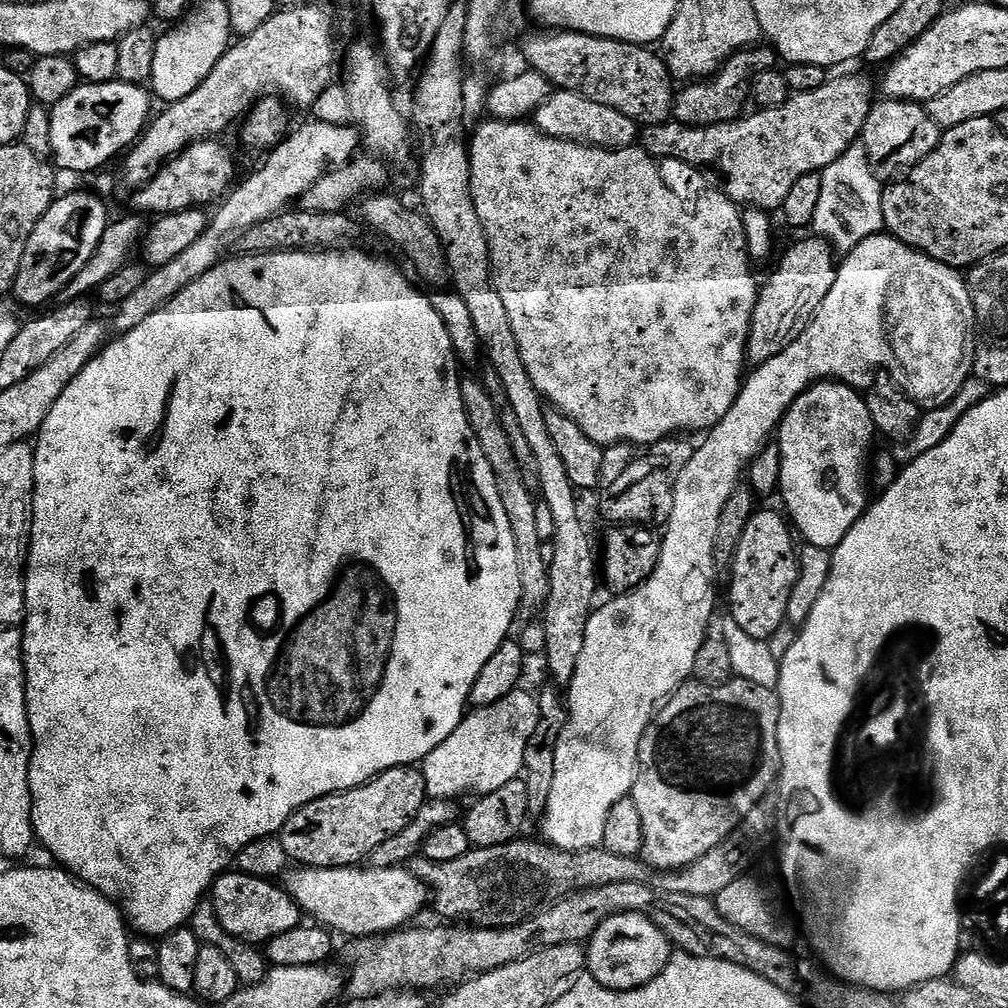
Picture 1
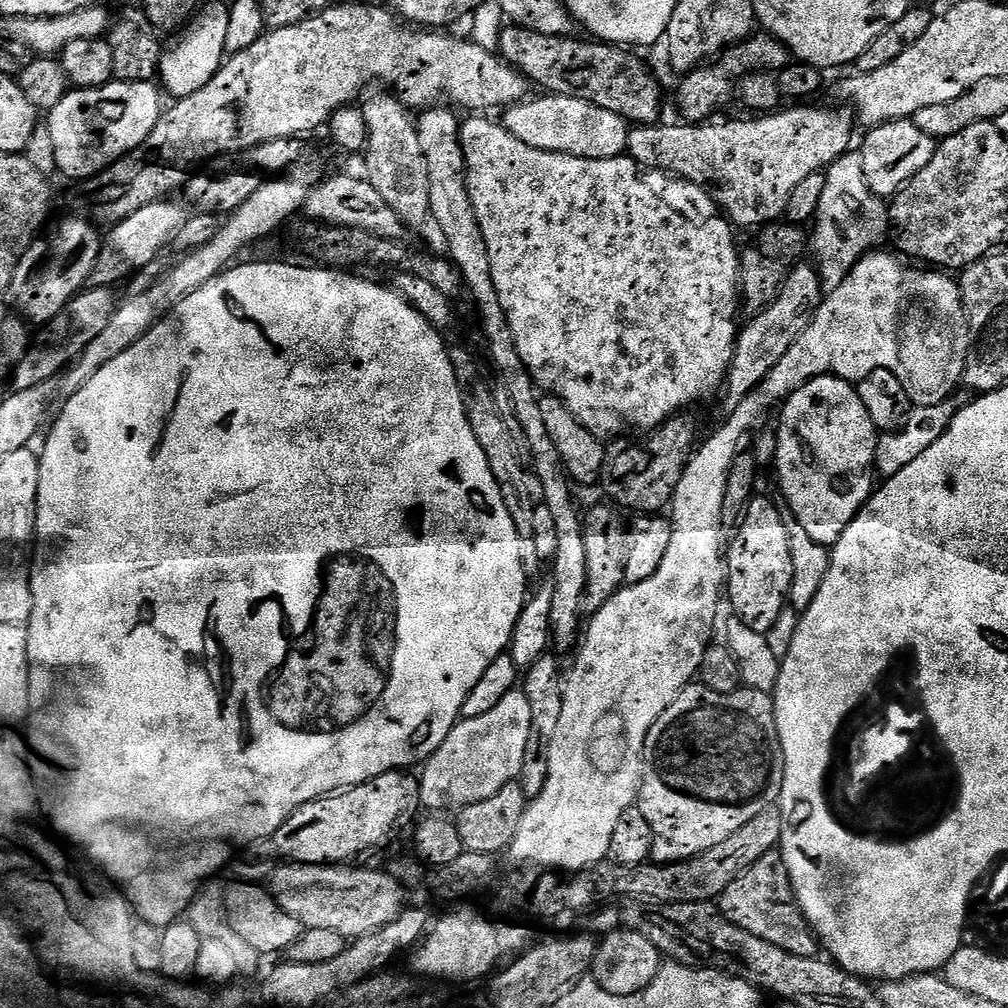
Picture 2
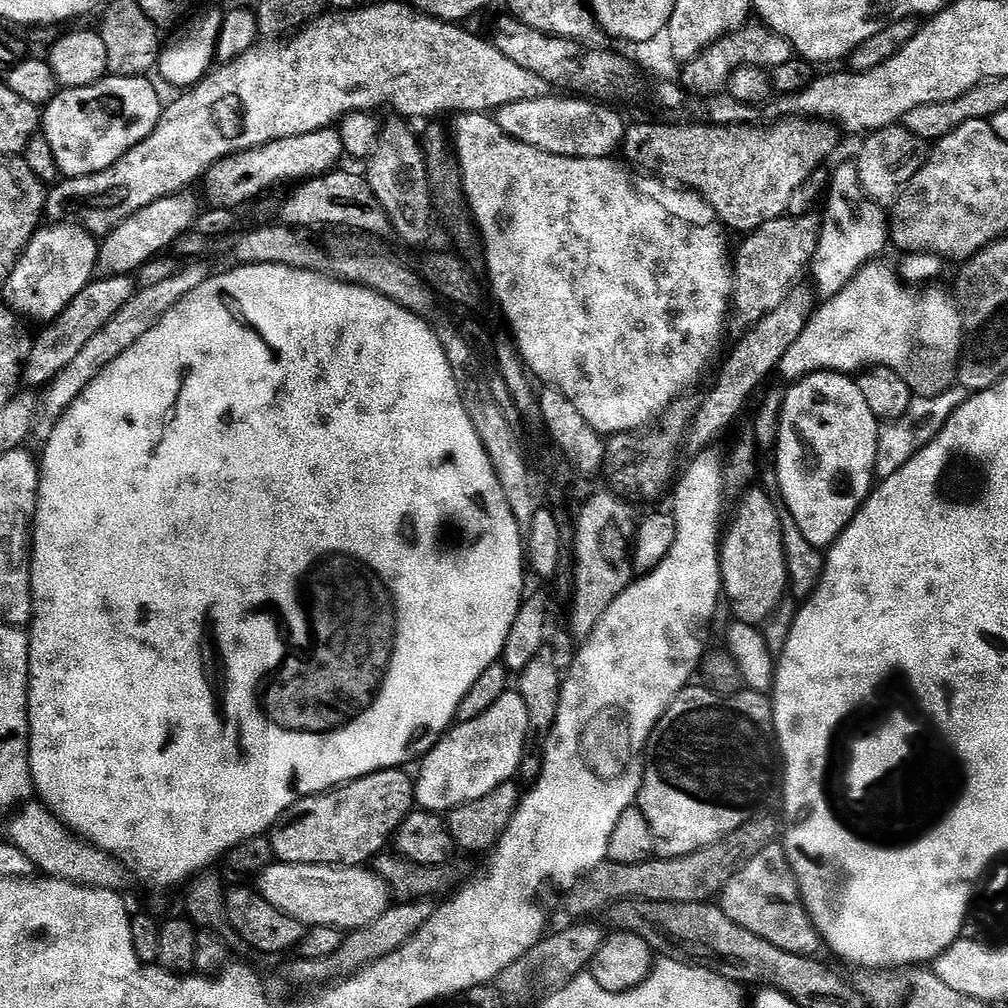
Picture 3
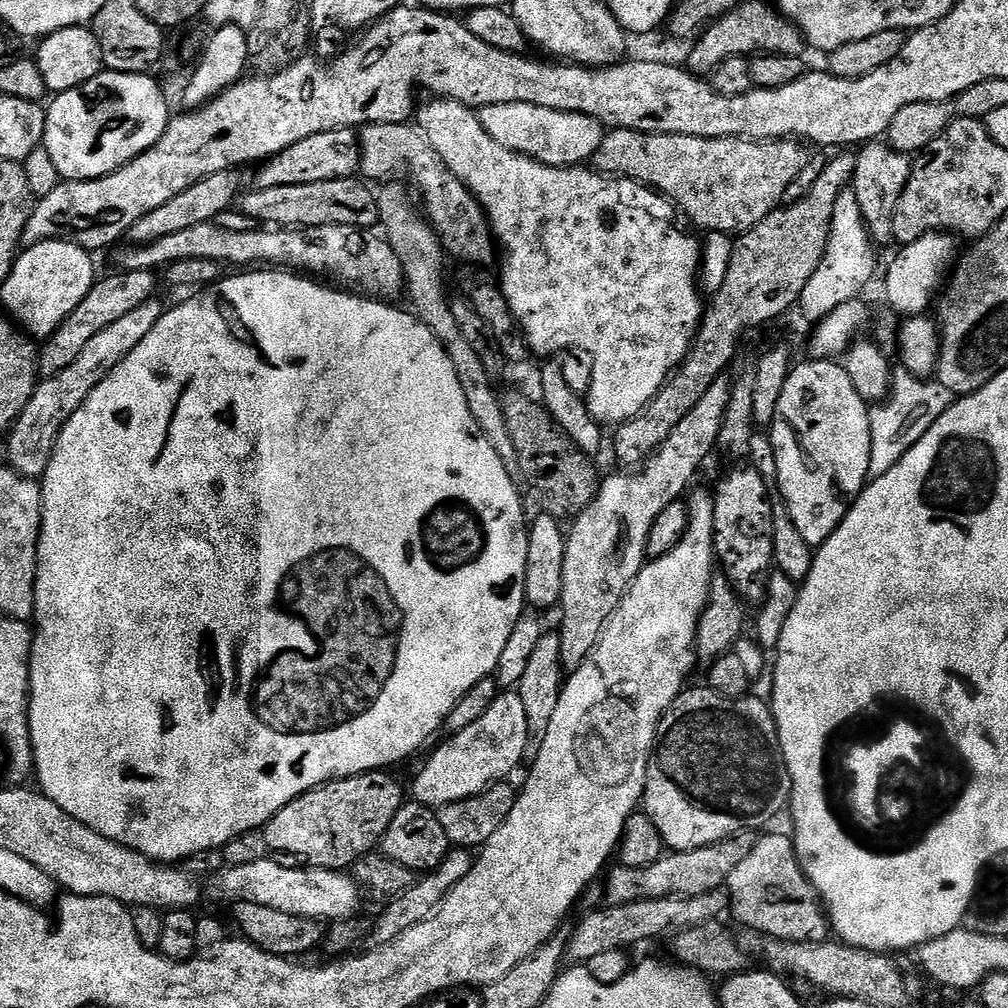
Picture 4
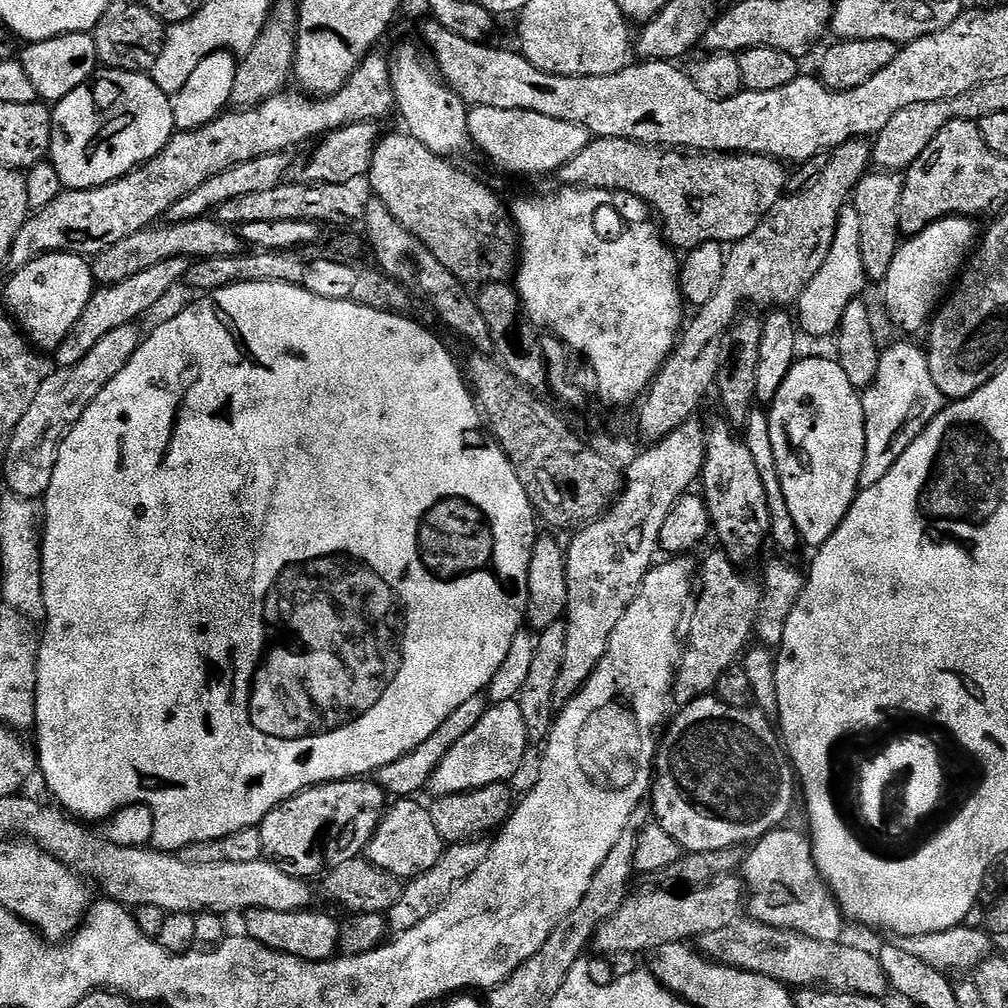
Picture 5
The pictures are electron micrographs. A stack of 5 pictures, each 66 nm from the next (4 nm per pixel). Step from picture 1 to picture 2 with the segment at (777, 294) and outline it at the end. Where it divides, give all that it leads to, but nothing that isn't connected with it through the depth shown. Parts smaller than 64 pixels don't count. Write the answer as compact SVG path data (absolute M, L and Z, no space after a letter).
M801 262L789 274L780 295L774 303L769 304L763 312L751 317L748 325L739 329L736 338L736 349L732 355L732 365L728 367L726 383L722 389L725 409L739 406L756 387L763 382L766 374L782 362L786 350L798 342L801 334L808 329L808 323L820 309L820 302L826 295L826 289L820 283L819 271L811 263Z

